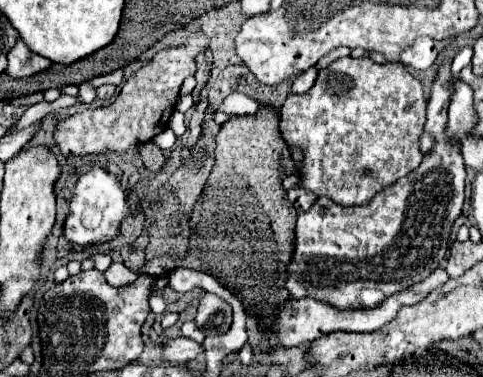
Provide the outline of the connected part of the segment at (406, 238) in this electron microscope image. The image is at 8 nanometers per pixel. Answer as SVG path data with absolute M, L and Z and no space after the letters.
M451 61L439 65L437 77L431 85L431 95L427 99L427 123L425 129L435 137L435 149L427 155L415 173L395 181L393 185L379 191L369 203L363 205L339 205L327 197L317 199L313 207L305 213L299 213L295 229L295 253L289 263L287 291L293 299L315 297L329 301L339 309L365 309L375 307L389 295L403 291L423 279L427 279L443 261L453 221L461 215L465 199L465 165L461 149L447 143L445 125L447 125L447 107L453 93L453 73Z

